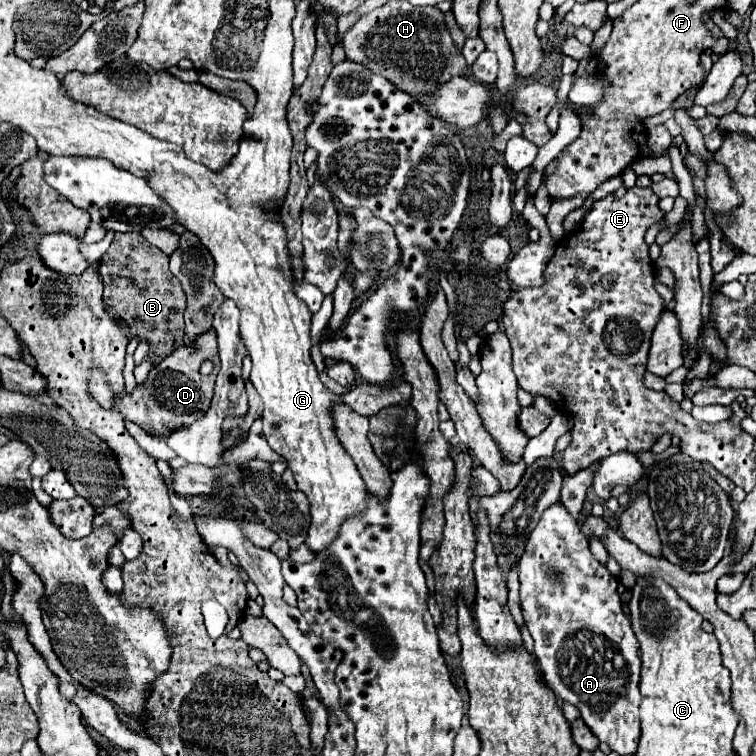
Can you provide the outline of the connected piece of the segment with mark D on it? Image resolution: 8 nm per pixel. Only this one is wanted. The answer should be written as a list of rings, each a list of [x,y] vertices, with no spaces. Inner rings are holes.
[[[208,331],[196,339],[196,351],[192,351],[192,343],[176,347],[168,359],[162,359],[158,365],[154,365],[146,377],[146,383],[136,383],[132,393],[122,391],[120,395],[112,395],[112,387],[108,387],[108,379],[100,367],[92,369],[88,389],[92,391],[92,397],[102,407],[116,407],[116,411],[122,413],[124,419],[140,425],[146,433],[154,437],[168,437],[176,427],[188,427],[188,423],[194,423],[196,419],[202,419],[208,411],[208,403],[212,401],[214,381],[220,371],[220,357],[218,357],[218,339],[216,331]],[[210,359],[214,363],[214,369],[210,375],[200,373],[200,365]]]

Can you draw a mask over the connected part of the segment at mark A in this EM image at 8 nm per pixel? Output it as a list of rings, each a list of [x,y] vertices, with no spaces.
[[[560,503],[552,505],[550,509],[544,511],[540,523],[536,525],[536,529],[532,531],[532,535],[528,537],[528,543],[526,543],[526,549],[524,549],[524,555],[520,557],[520,563],[518,563],[518,571],[520,571],[520,607],[522,607],[522,615],[524,615],[524,623],[534,639],[534,651],[536,651],[536,657],[542,665],[542,671],[544,671],[544,679],[548,683],[548,687],[554,691],[554,695],[560,699],[560,701],[566,701],[566,703],[572,703],[584,723],[592,729],[592,733],[600,739],[600,741],[606,741],[610,745],[612,751],[620,753],[620,755],[634,755],[636,753],[636,747],[638,747],[638,739],[640,739],[640,721],[638,721],[638,709],[640,709],[640,701],[642,701],[642,695],[638,691],[638,683],[640,683],[640,653],[638,653],[638,641],[636,641],[636,635],[630,627],[630,619],[624,615],[622,611],[622,599],[620,599],[620,593],[618,593],[618,579],[600,563],[594,559],[594,555],[590,553],[590,547],[588,547],[588,539],[584,537],[584,533],[578,529],[578,523],[576,519],[568,513],[568,509]]]

